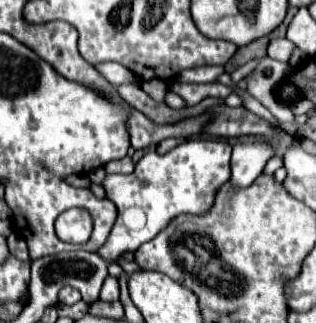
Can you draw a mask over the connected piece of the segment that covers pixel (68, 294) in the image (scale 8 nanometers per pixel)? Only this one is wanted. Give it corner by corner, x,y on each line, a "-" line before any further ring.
65,285
61,291
59,291
59,303
65,303
65,305
73,305
77,301
81,301
81,293
69,285

